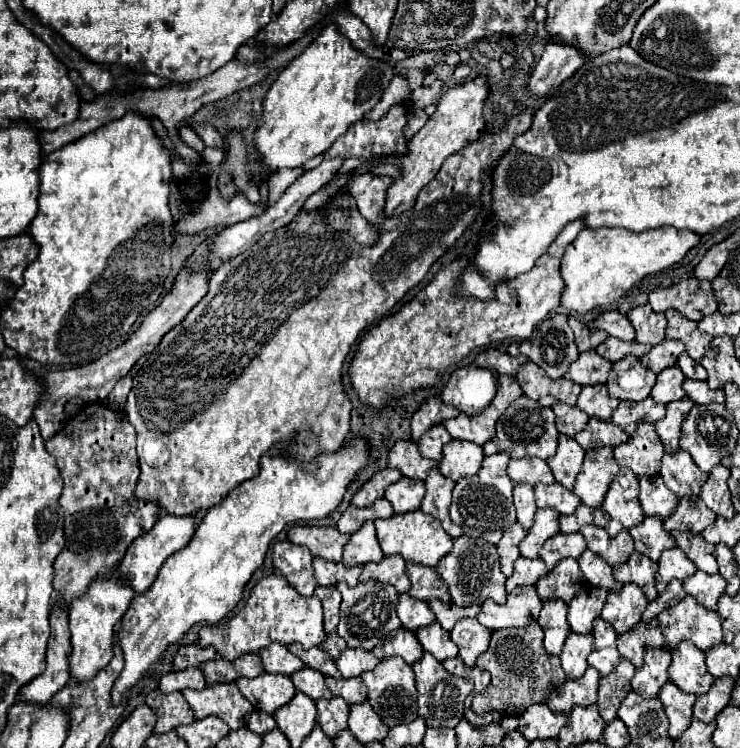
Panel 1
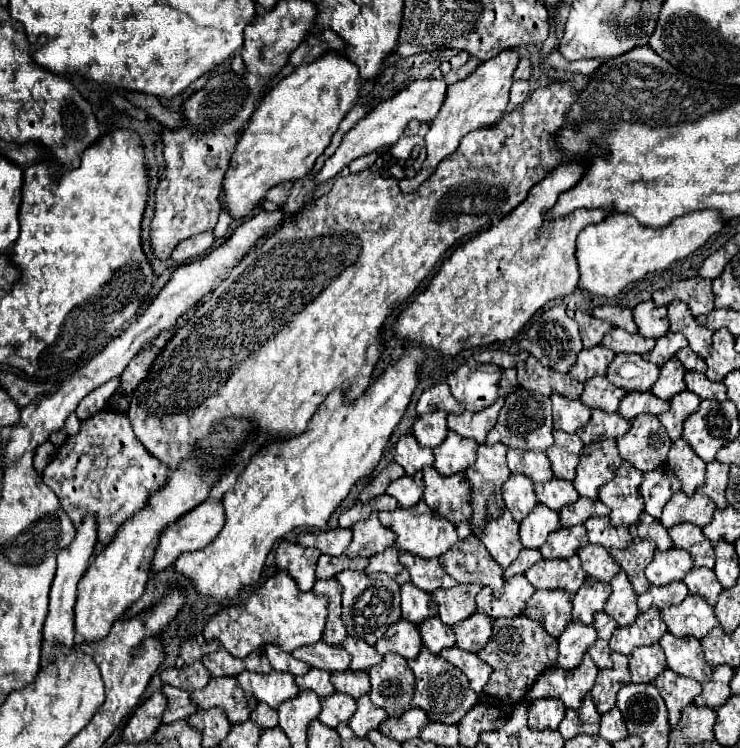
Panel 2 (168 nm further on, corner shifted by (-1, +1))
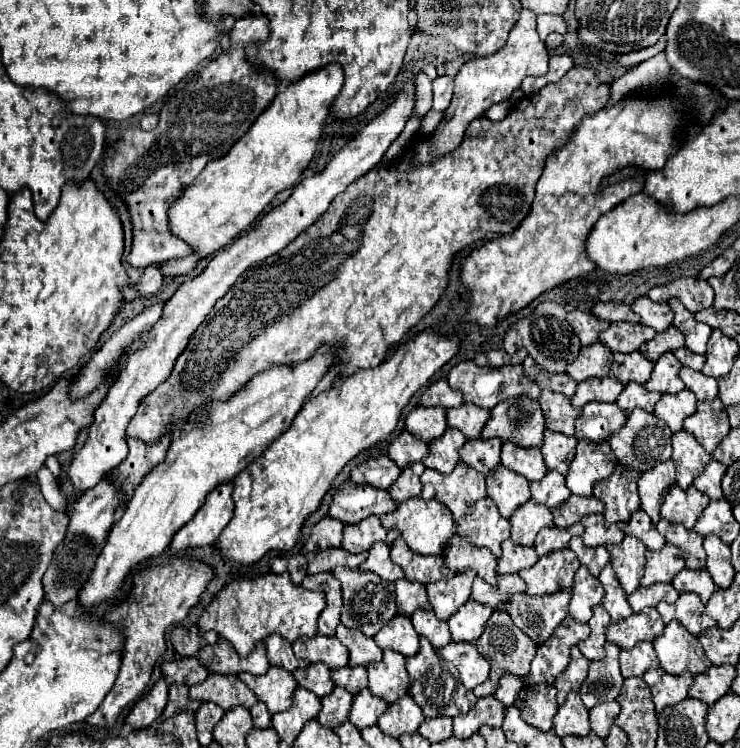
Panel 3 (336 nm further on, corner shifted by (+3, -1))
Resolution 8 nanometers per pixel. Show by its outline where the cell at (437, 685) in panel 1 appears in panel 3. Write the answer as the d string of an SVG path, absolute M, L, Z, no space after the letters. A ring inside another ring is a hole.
M421 638L419 652L415 656L407 658L407 672L411 676L409 694L421 706L421 710L427 718L435 718L435 716L455 718L457 714L471 710L471 706L475 706L475 702L477 702L475 694L469 692L463 686L463 682L459 682L459 674L457 674L455 666L451 666L447 660L439 658L435 654L431 642L427 642L427 638Z

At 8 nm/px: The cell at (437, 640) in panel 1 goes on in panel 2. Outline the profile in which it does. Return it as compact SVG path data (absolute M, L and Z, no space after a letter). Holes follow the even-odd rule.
M437 616L423 620L423 624L419 624L419 632L423 638L423 646L433 654L439 654L443 648L455 646L455 634L451 626L443 624Z

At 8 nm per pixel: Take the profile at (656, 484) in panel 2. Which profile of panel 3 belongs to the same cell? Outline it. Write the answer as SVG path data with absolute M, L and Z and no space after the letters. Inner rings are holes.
M673 460L661 462L659 466L641 474L641 478L639 478L641 508L651 516L653 524L659 520L659 508L663 504L667 490L673 484L675 484L675 464L673 464Z

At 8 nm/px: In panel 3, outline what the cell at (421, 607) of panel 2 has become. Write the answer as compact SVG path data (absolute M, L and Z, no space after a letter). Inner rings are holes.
M401 578L399 582L395 582L395 592L397 592L397 610L399 614L411 616L415 610L425 608L431 610L431 604L427 600L427 592L425 586L419 582L407 582L407 578Z

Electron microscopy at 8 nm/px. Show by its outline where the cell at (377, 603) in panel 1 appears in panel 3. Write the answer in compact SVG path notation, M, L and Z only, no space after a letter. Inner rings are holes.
M337 566L333 574L341 580L343 586L343 612L341 612L341 622L347 628L359 630L367 636L375 636L383 624L387 624L395 614L395 586L393 582L385 582L379 578L375 572L363 572L357 568L347 568L347 566Z

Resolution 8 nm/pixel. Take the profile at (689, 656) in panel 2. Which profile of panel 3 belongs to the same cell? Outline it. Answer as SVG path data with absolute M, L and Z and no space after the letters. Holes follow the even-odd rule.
M669 622L663 630L663 634L659 638L653 640L659 664L665 672L669 674L683 674L685 670L689 670L691 674L699 674L703 670L707 670L711 666L711 660L703 654L703 648L699 646L699 638L693 636L687 628L683 628L679 622Z

